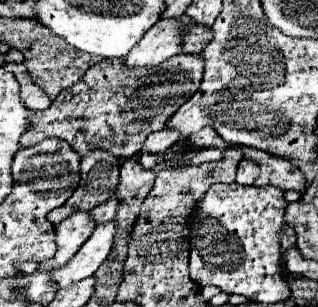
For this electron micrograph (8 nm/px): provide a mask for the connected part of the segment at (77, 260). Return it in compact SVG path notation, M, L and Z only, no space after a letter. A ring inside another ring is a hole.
M114 222L96 226L92 236L82 244L82 248L72 256L72 260L52 270L52 284L56 288L66 288L84 278L90 278L98 270L102 260L106 260L112 248L114 232L116 232Z

